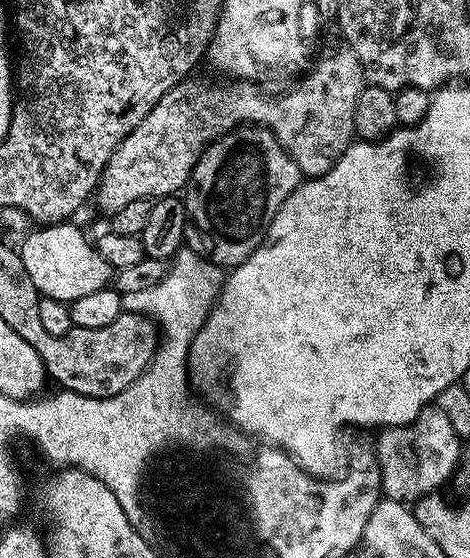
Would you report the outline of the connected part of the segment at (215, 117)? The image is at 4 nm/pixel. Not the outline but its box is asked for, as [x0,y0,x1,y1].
[94,34,366,218]

